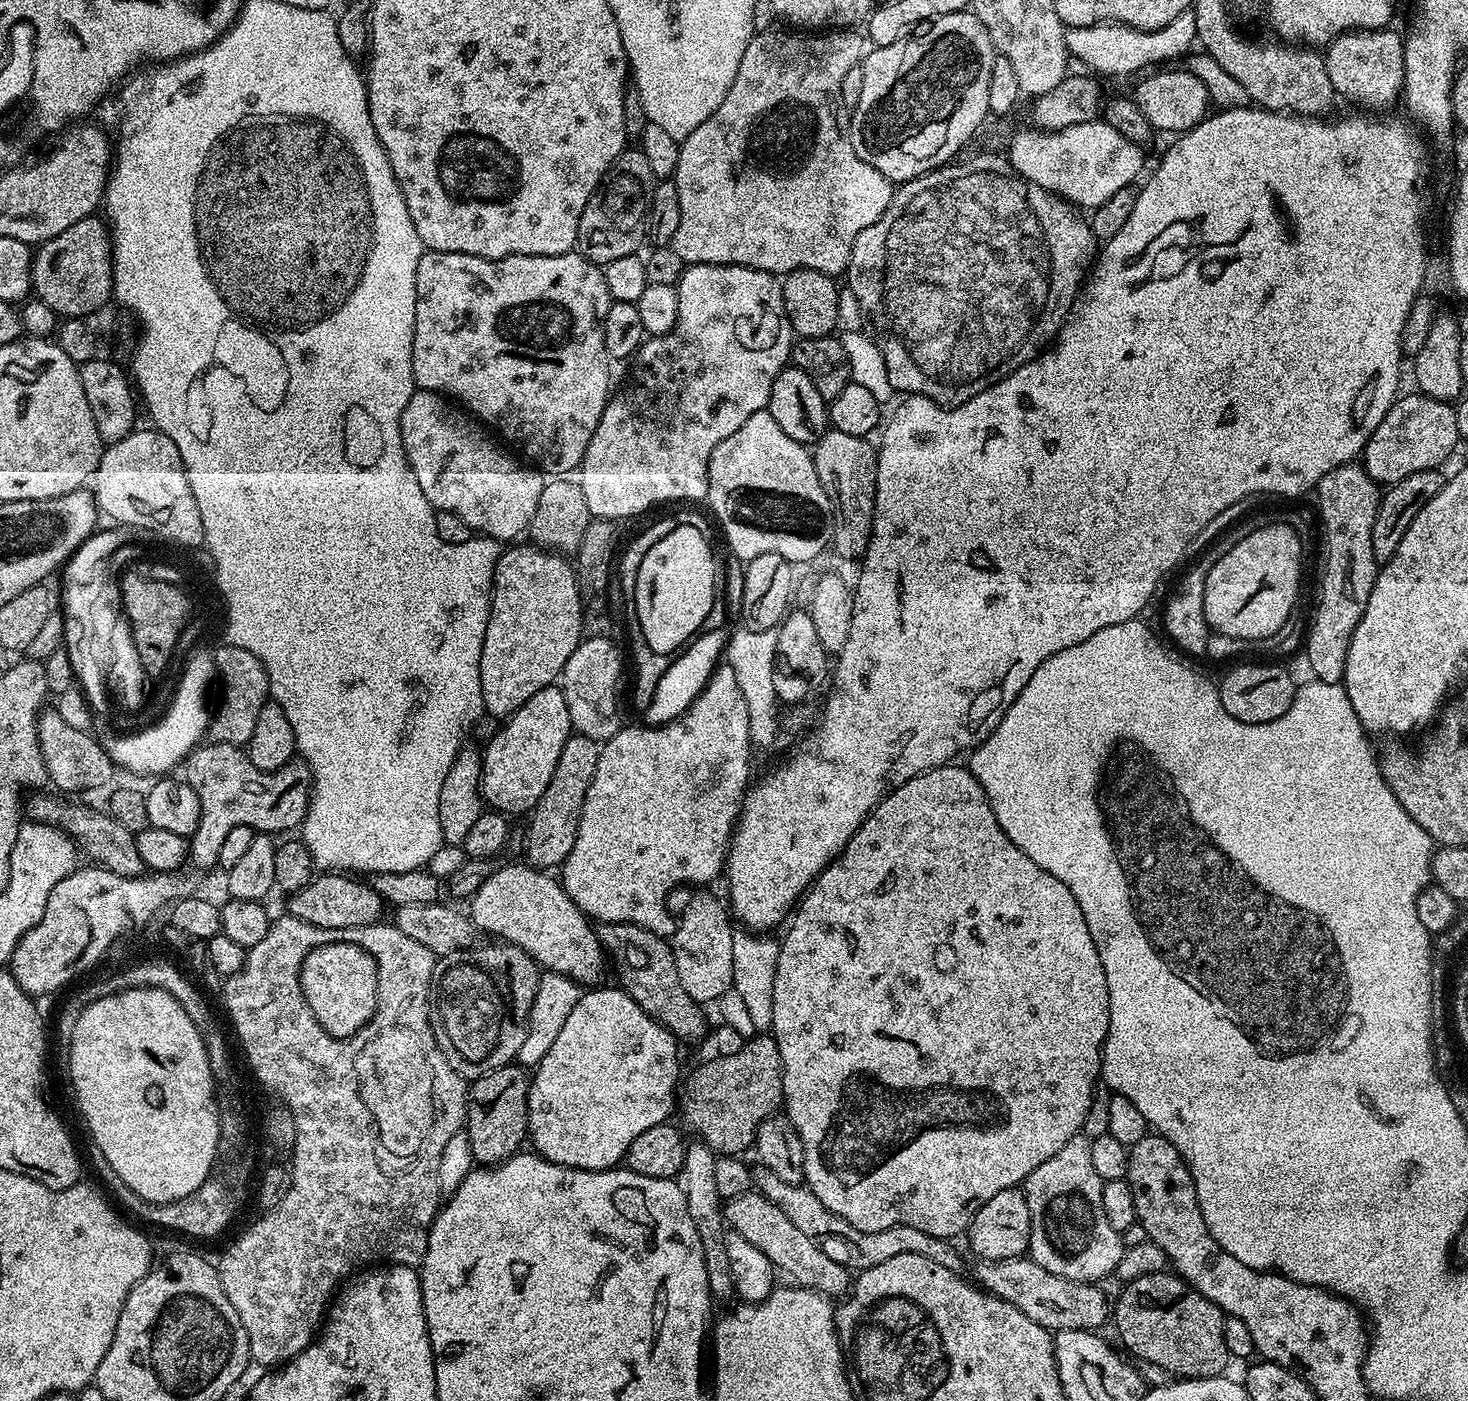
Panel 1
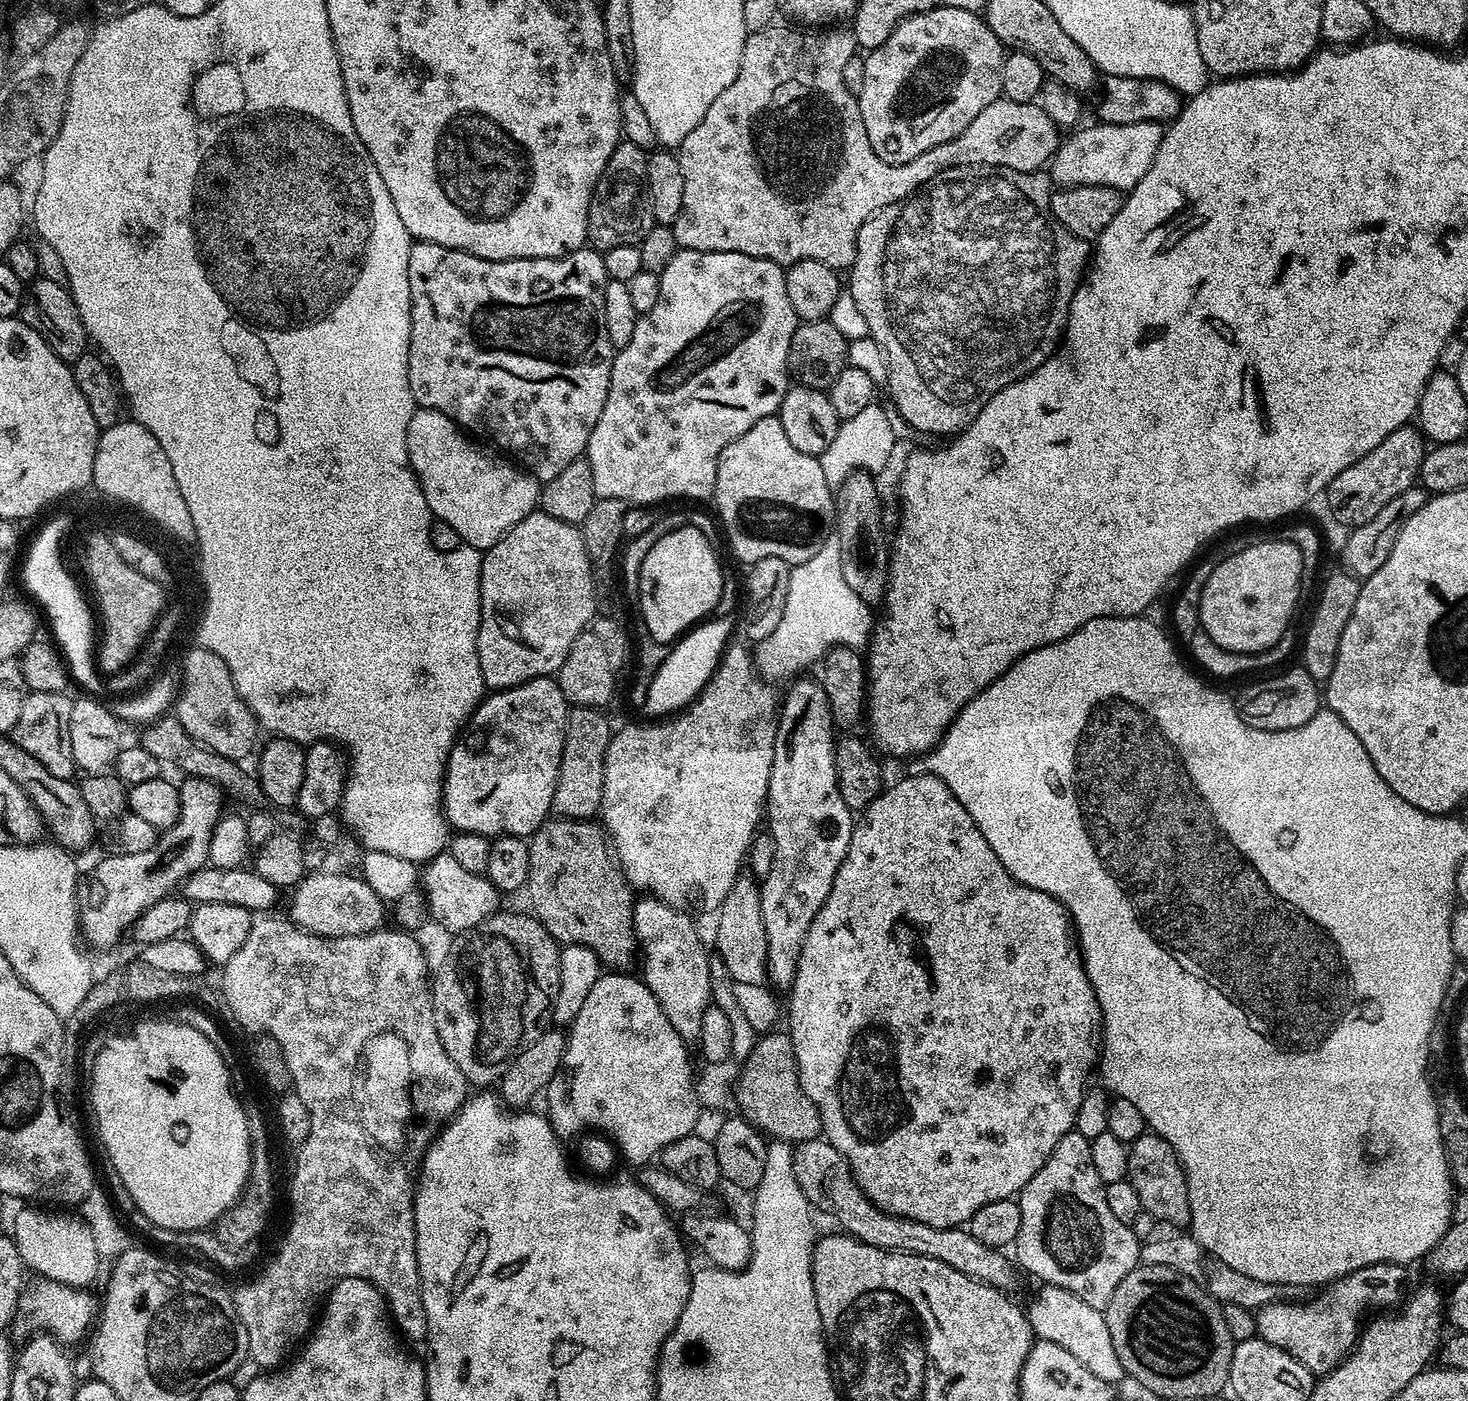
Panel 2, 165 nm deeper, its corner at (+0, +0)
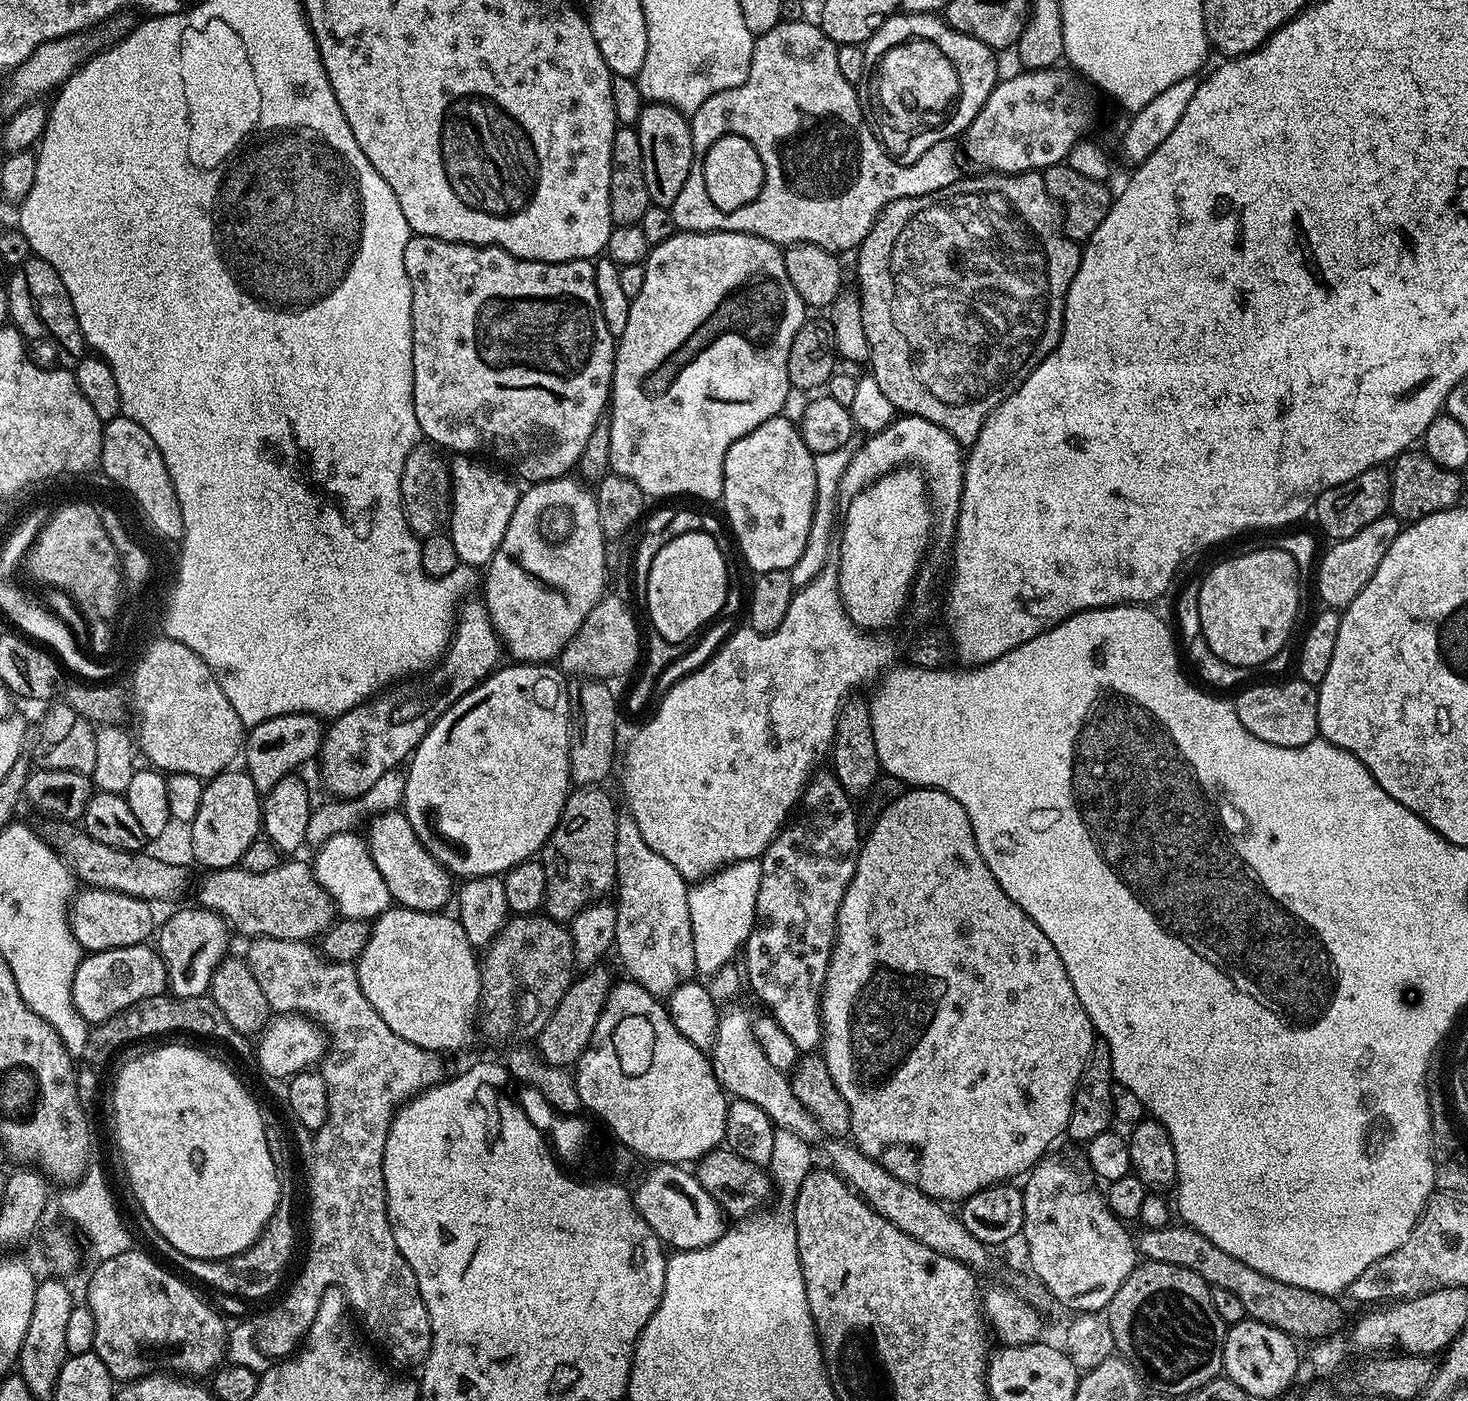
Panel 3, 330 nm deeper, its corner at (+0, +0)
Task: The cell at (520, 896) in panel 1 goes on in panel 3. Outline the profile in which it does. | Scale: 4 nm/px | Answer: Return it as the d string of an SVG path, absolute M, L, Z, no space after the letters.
M403 811L383 812L371 821L372 829L366 832L368 849L374 858L374 866L378 866L378 874L382 874L382 882L386 882L386 890L390 890L393 901L399 907L418 910L419 912L439 912L447 909L448 899L453 899L453 877L448 869L441 866L426 849L424 843L414 834L410 822Z

